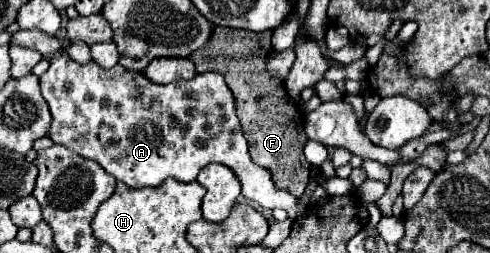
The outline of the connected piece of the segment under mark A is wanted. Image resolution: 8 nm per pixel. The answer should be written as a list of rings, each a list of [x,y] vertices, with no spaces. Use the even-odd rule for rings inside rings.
[[[56,54],[50,58],[48,72],[40,76],[40,88],[52,112],[52,126],[48,130],[52,142],[98,162],[108,174],[124,182],[128,188],[154,188],[160,186],[166,178],[190,182],[196,180],[198,172],[206,164],[218,162],[228,166],[238,176],[242,184],[242,194],[258,202],[262,208],[282,208],[288,212],[292,222],[294,218],[302,218],[302,214],[306,214],[308,210],[308,204],[300,202],[286,190],[276,188],[270,172],[250,160],[248,142],[236,116],[234,96],[222,74],[208,72],[198,74],[192,80],[154,84],[142,72],[130,72],[120,64],[116,64],[114,68],[100,68],[96,62],[76,64],[66,54]]]

